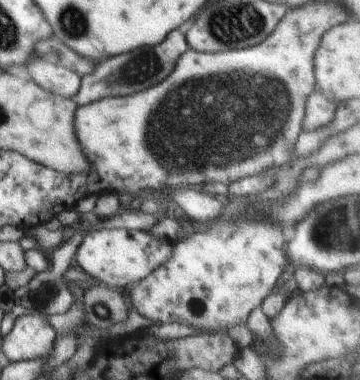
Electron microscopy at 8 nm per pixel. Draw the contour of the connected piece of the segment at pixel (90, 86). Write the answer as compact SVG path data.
M173 30L166 34L165 40L157 46L141 46L141 48L134 48L131 52L98 61L91 74L81 77L79 92L71 96L71 100L77 106L81 106L103 100L103 98L131 96L136 92L153 88L173 72L177 60L187 49L189 45L185 34L181 30Z

